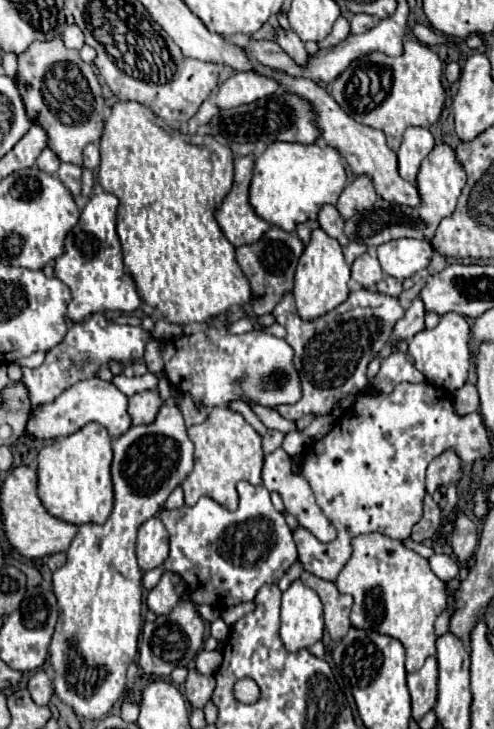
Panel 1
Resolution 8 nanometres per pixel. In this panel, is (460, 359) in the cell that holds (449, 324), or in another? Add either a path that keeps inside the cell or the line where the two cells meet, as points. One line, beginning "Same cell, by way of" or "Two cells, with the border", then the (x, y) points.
Same cell, by way of (460, 350)

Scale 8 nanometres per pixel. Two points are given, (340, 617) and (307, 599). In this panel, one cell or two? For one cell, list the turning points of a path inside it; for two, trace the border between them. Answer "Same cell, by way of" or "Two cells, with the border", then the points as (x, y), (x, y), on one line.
Two cells, with the border (300, 578), (300, 581), (306, 587), (311, 587), (320, 597), (323, 605), (326, 635)

